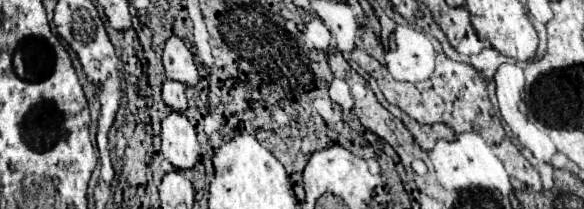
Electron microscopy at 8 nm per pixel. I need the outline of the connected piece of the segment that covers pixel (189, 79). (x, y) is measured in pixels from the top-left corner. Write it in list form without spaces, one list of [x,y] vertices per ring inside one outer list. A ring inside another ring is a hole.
[[[170,37],[166,41],[162,61],[164,61],[166,77],[170,81],[180,81],[188,87],[194,87],[200,81],[198,69],[194,65],[194,55],[190,53],[190,49],[184,45],[180,37]]]

